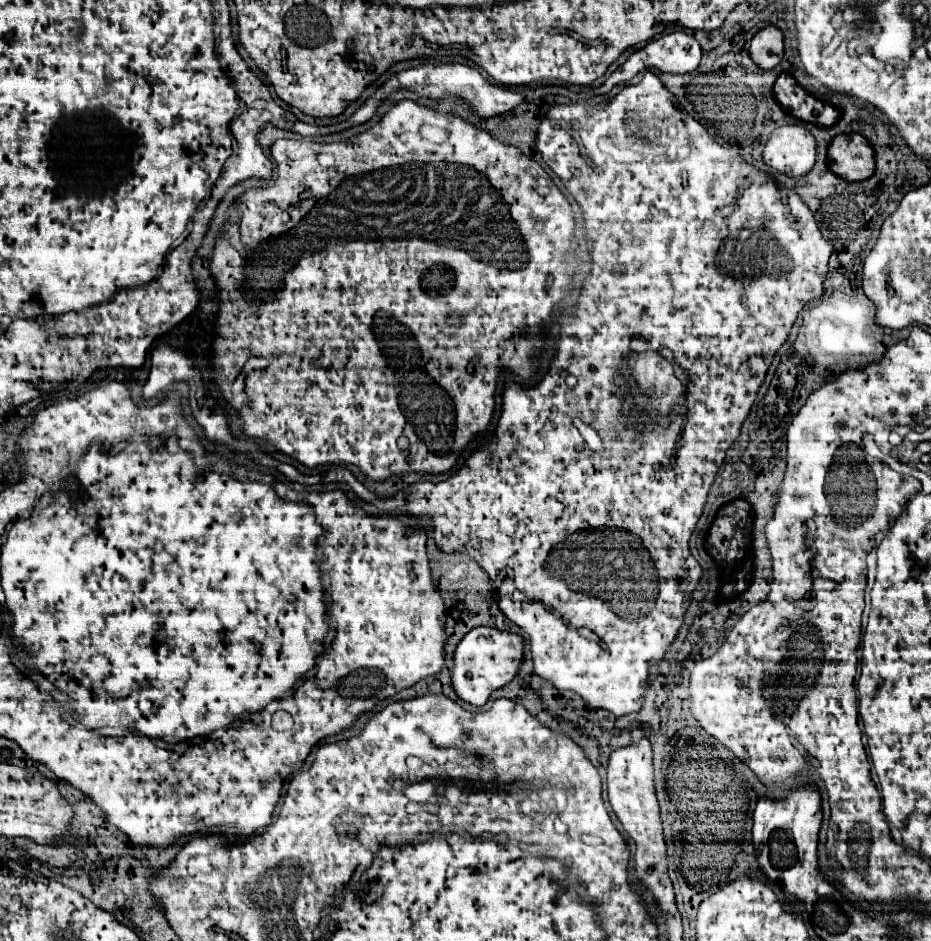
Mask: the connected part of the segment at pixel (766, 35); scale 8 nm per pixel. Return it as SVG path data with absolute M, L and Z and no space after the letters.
M768 25L766 29L758 31L750 45L750 57L762 69L776 67L784 57L784 35L778 27Z

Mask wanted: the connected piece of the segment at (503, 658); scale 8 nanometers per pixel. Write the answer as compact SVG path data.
M476 627L466 633L454 653L454 671L452 687L466 703L482 707L490 693L508 685L522 663L524 657L524 639L510 631L500 631L494 627Z

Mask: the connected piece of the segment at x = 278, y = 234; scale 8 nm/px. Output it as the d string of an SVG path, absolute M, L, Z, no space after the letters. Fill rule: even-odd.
M402 101L394 105L378 125L374 125L366 133L352 137L346 143L314 143L314 141L278 139L272 145L272 157L278 165L278 179L274 187L250 189L242 195L242 199L238 199L230 207L228 223L222 227L220 237L216 239L216 247L214 247L214 255L210 263L210 271L216 277L218 289L220 289L220 313L218 313L218 325L216 325L218 335L214 339L212 363L214 363L216 383L222 395L240 413L244 421L244 433L248 437L260 437L260 439L272 441L280 451L296 457L302 465L310 469L324 465L324 463L340 461L346 465L356 465L358 469L362 469L362 473L366 473L372 479L388 479L390 475L402 475L408 471L448 473L450 469L456 467L458 455L474 439L474 435L486 431L492 419L492 413L494 413L494 393L496 393L496 379L500 371L508 369L512 375L518 375L522 379L528 379L536 373L534 365L536 365L536 355L538 355L538 341L532 337L518 335L518 331L524 331L534 325L550 325L549 322L552 322L552 319L556 321L557 318L557 315L552 315L550 318L552 309L562 307L558 313L559 317L564 310L573 308L568 305L569 301L574 299L572 296L576 291L573 289L574 279L581 274L583 285L591 269L591 254L587 250L584 226L580 228L576 226L579 222L575 218L572 206L570 209L570 203L560 191L548 193L546 197L534 191L534 179L528 173L528 167L532 163L530 157L522 155L512 145L504 145L496 141L488 131L476 129L474 125L460 119L458 115L452 115L452 113L440 115L414 101ZM392 167L396 167L396 171L392 171L392 175L396 175L396 183L374 185L374 177L370 175L384 171L384 169L392 169ZM390 205L394 205L396 211L408 211L408 219L416 219L416 223L412 223L412 231L416 231L416 235L424 235L424 239L432 243L422 241L422 239L392 237L392 229L388 227L390 209L392 209ZM230 229L234 229L236 237L240 237L240 241L246 245L244 253L232 247ZM250 357L266 357L272 363L266 369L250 371L246 375L244 393L234 395L232 385L236 381L236 365L246 365ZM400 435L414 435L414 439L410 439L412 449L408 451L398 449L396 441Z

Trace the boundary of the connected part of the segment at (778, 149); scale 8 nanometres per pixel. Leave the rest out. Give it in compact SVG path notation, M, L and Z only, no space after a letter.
M782 125L770 135L764 161L780 173L802 177L816 163L816 139L802 125Z

